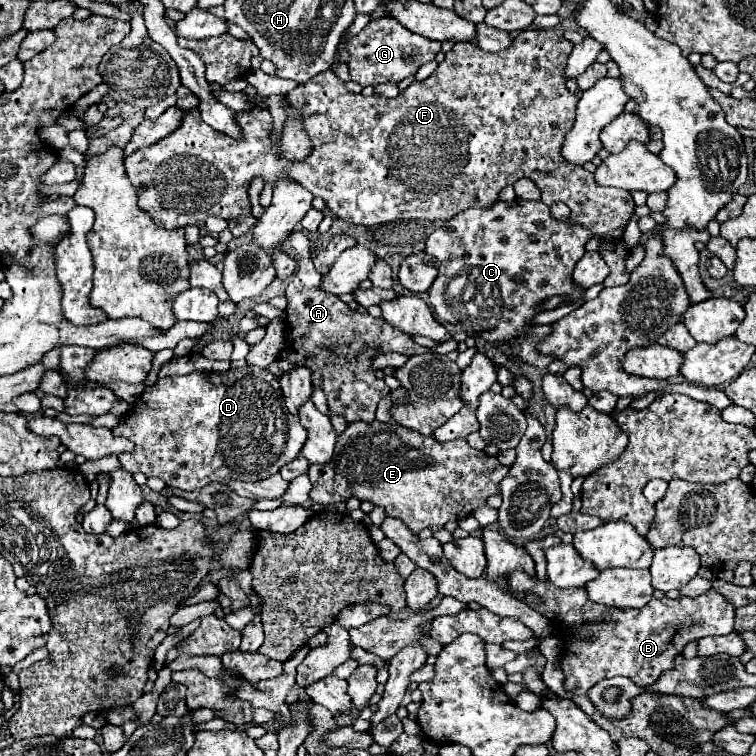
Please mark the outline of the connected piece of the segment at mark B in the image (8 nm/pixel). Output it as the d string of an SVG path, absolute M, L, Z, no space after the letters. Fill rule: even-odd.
M522 571L510 575L510 585L514 593L530 591L542 597L542 605L532 607L554 621L556 633L564 643L564 685L566 689L580 693L588 693L592 685L614 675L630 677L638 687L646 687L654 683L664 669L668 669L668 661L674 661L688 641L706 635L726 635L734 625L734 607L712 589L700 597L652 599L640 609L612 609L592 603L586 597L584 587L560 589L550 581L544 585L538 579L526 577ZM574 635L590 635L592 639L580 643Z

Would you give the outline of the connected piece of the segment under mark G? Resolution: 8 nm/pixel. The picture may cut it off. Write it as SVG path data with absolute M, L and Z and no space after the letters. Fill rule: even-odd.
M378 17L370 21L356 37L352 37L344 47L340 47L340 61L348 63L350 79L366 85L378 85L386 81L402 81L418 71L420 65L432 61L440 51L440 41L430 41L422 35L410 33L394 17Z

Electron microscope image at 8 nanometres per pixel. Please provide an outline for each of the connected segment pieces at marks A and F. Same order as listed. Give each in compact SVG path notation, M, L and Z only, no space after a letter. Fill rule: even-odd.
M294 231L280 249L297 262L298 271L286 289L288 307L284 347L266 371L270 369L270 373L280 379L282 373L288 373L294 365L306 365L312 372L314 387L324 391L332 413L342 415L348 425L356 421L374 421L378 401L390 393L390 387L384 379L378 379L372 369L374 357L380 353L422 355L430 353L430 349L420 347L410 335L400 333L382 317L374 319L368 313L358 313L340 301L340 297L326 293L322 289L322 275L312 265L310 241L304 233Z
M562 29L520 31L512 37L510 47L498 53L486 53L480 47L462 41L446 53L444 61L438 63L428 79L414 81L396 99L350 93L346 83L328 69L286 95L288 102L302 113L302 125L312 143L312 151L304 161L280 157L282 131L274 133L272 115L264 107L236 113L242 139L210 129L210 125L202 121L198 109L190 109L184 113L184 121L174 133L124 159L126 175L138 191L138 207L162 229L200 225L212 215L226 221L250 215L252 205L248 187L254 177L262 177L264 183L270 183L272 187L276 187L278 181L296 181L314 197L322 197L336 217L356 225L376 225L396 219L448 221L468 207L492 205L506 185L514 185L520 177L530 177L542 191L546 205L556 201L566 203L574 223L588 227L594 235L604 235L624 227L636 205L628 191L598 187L590 171L562 157L562 143L574 125L580 99L576 93L568 91L564 77L572 47L572 41L564 37Z

